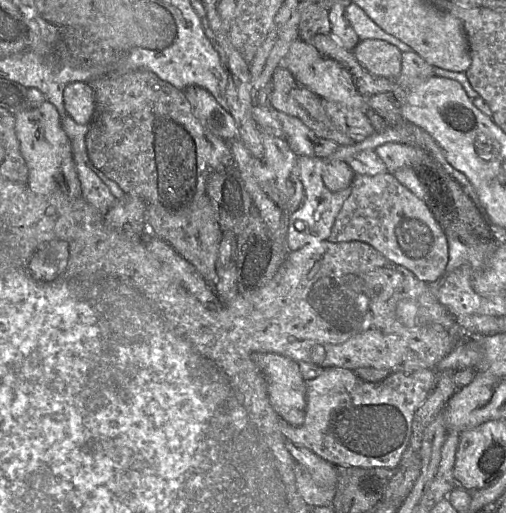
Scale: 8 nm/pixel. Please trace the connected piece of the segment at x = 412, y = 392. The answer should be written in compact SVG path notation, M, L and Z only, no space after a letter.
M339 367L325 368L314 379L306 381L306 413L300 426L280 420L280 428L287 441L303 446L335 466L359 468L397 468L412 434L415 412L425 401L439 369L419 369L413 372L395 372L381 381L368 382L359 378L354 370Z

